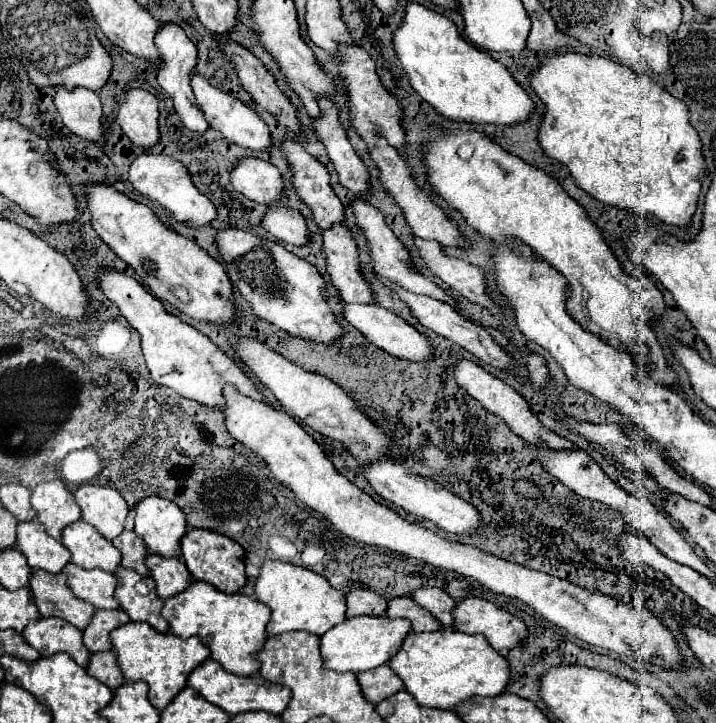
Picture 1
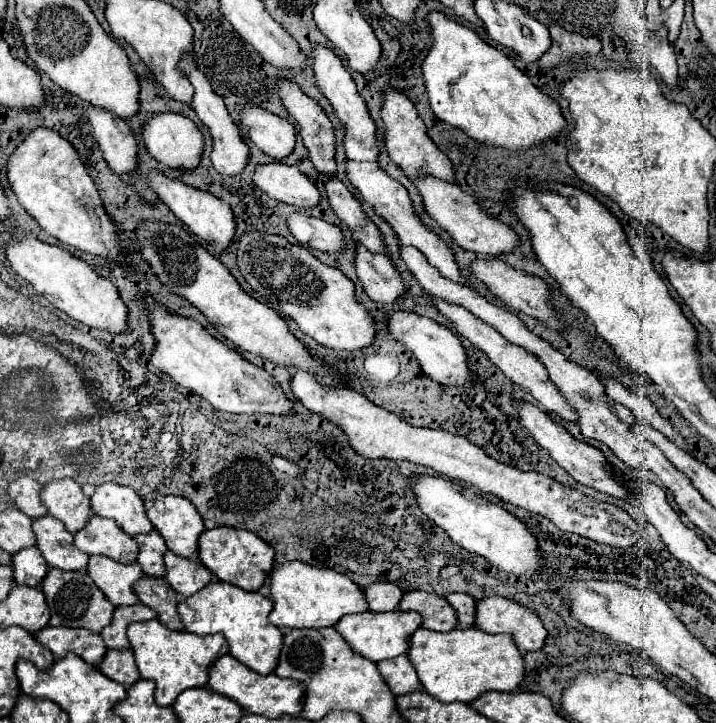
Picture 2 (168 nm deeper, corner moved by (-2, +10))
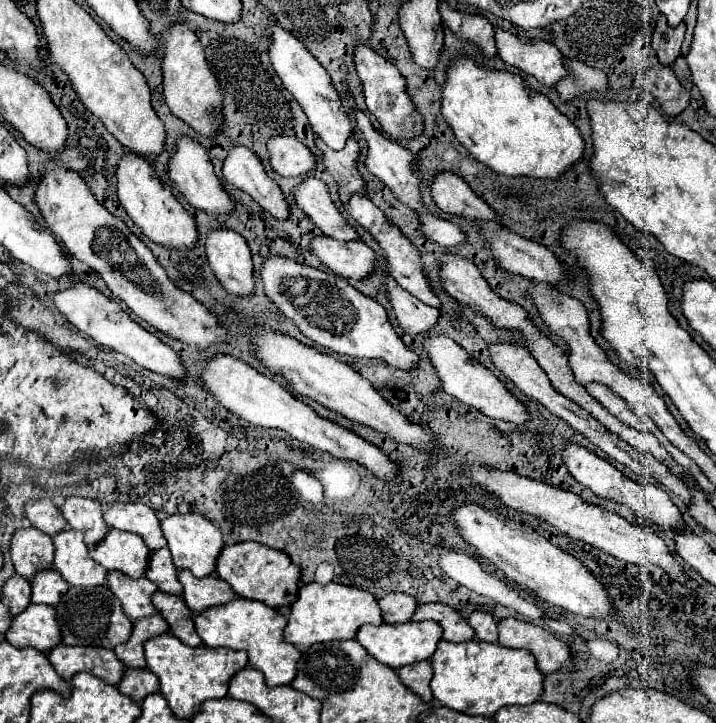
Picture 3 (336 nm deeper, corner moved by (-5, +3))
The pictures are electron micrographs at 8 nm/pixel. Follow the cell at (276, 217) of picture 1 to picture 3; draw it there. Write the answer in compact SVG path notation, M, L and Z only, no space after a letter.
M317 235L309 241L309 249L317 259L341 277L363 279L371 273L375 255L363 241L339 241L327 235Z

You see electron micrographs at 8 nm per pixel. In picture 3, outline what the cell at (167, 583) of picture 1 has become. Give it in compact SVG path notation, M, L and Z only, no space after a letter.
M179 571L179 583L183 585L183 601L193 613L201 613L207 607L215 607L235 599L235 591L219 577L195 577L191 571Z

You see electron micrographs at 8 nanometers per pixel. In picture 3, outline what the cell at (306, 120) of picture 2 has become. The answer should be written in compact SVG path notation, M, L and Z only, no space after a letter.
M315 133L315 145L323 153L323 165L327 173L337 181L339 199L345 203L349 201L351 193L365 193L365 183L357 171L357 157L359 157L359 145L351 137L341 151L333 151L325 143L321 143L321 137Z

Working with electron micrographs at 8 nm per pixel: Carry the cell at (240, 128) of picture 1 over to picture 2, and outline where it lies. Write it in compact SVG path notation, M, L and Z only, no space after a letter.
M258 106L242 108L242 126L250 132L250 140L276 162L288 158L296 146L294 124Z

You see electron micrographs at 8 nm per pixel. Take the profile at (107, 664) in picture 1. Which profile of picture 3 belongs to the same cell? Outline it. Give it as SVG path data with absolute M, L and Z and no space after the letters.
M125 669L125 675L117 683L117 689L123 695L129 695L133 701L141 703L145 695L151 695L159 689L159 683L149 669Z

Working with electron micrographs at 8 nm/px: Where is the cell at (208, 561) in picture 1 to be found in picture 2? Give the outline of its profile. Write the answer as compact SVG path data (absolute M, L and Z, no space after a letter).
M220 526L214 530L206 530L200 536L200 550L198 556L202 564L222 582L230 582L242 590L256 592L262 588L264 580L270 576L274 568L274 548L266 544L262 538L258 538L252 532Z

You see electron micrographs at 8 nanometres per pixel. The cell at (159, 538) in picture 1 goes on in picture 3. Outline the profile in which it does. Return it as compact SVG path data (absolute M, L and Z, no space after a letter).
M175 513L169 515L167 519L161 521L161 531L167 539L167 547L171 549L173 555L173 563L179 569L189 569L195 577L205 577L211 575L215 571L215 561L217 555L223 549L223 539L221 539L221 531L203 515L199 513Z

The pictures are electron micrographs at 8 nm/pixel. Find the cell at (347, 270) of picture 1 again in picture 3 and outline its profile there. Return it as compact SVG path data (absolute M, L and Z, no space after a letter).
M385 275L385 291L387 291L387 299L389 299L389 303L395 311L395 317L399 321L399 325L407 333L413 333L413 335L425 333L427 329L431 329L437 323L439 309L429 307L429 305L421 303L419 299L415 299L413 295L409 295L389 275Z

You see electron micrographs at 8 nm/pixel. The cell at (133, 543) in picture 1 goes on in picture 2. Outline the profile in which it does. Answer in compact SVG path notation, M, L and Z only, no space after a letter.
M152 530L148 534L138 534L134 538L140 544L138 564L144 568L144 574L146 576L154 576L154 578L166 576L164 554L166 554L168 548L164 544L164 538L156 530Z

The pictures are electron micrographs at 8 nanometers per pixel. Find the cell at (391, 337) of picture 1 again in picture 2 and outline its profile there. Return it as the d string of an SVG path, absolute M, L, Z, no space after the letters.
M392 312L390 320L388 320L388 330L390 334L400 340L410 352L414 352L414 356L418 358L422 370L426 376L430 376L432 380L444 384L444 386L456 386L456 388L466 388L474 384L476 372L470 368L468 364L468 356L458 340L458 336L446 328L436 324L430 318L412 314L412 312Z

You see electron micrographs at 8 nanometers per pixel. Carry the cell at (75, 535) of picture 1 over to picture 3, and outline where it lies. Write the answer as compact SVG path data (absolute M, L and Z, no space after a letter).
M109 529L101 543L89 547L89 555L107 571L121 571L133 579L143 577L151 551L135 533Z

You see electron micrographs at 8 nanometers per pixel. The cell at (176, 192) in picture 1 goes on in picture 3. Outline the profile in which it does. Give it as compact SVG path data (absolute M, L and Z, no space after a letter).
M217 227L207 231L207 259L221 281L233 295L253 293L253 263L245 237L233 229Z

